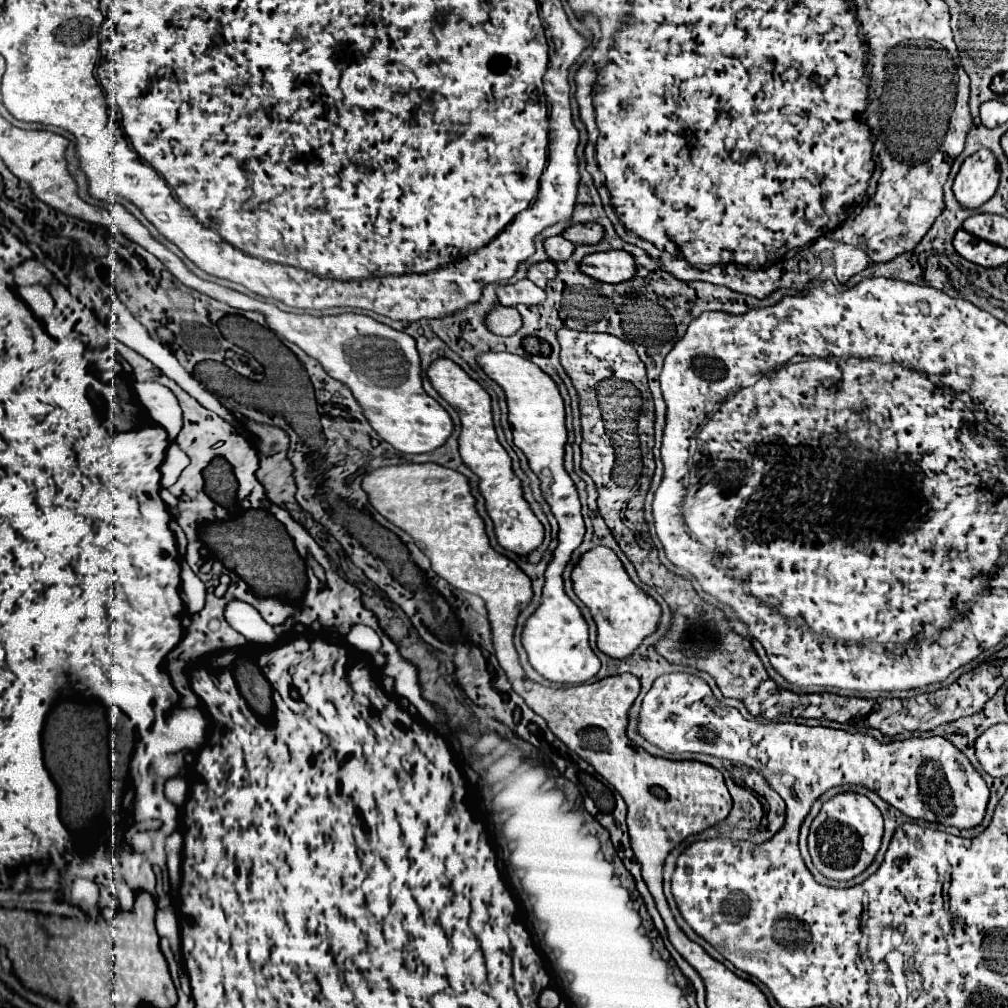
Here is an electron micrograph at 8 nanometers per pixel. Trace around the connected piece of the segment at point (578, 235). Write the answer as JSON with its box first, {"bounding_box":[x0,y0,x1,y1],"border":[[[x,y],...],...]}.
{"bounding_box":[563,223,605,245],"border":[[[583,223],[583,225],[571,225],[563,231],[563,237],[575,245],[595,245],[603,239],[605,229],[597,223]]]}

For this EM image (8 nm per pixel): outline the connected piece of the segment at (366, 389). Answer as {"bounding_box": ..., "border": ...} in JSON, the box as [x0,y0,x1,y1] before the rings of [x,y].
{"bounding_box":[201,291,453,453],"border":[[[201,291],[239,311],[259,311],[265,315],[269,329],[287,341],[299,345],[309,357],[317,359],[325,371],[349,385],[351,393],[363,407],[365,417],[381,439],[401,453],[429,453],[441,447],[453,431],[451,415],[431,399],[421,381],[421,359],[411,335],[395,331],[367,315],[343,313],[333,317],[315,317],[309,313],[285,313],[271,303],[251,299],[239,291]]]}

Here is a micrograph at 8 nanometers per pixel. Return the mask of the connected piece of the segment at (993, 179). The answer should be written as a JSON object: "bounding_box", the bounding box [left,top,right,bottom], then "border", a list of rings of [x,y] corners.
{"bounding_box":[953,149,999,209],"border":[[[981,149],[967,157],[965,163],[961,165],[953,183],[953,193],[963,207],[977,209],[995,195],[997,185],[999,185],[997,159],[987,149]]]}

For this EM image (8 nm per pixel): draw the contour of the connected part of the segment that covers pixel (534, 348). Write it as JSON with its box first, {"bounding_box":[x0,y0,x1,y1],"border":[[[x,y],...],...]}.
{"bounding_box":[523,337,551,355],"border":[[[527,337],[523,341],[523,345],[525,345],[525,351],[533,353],[533,355],[549,355],[551,353],[551,345],[541,341],[541,339],[537,339],[537,337]]]}

